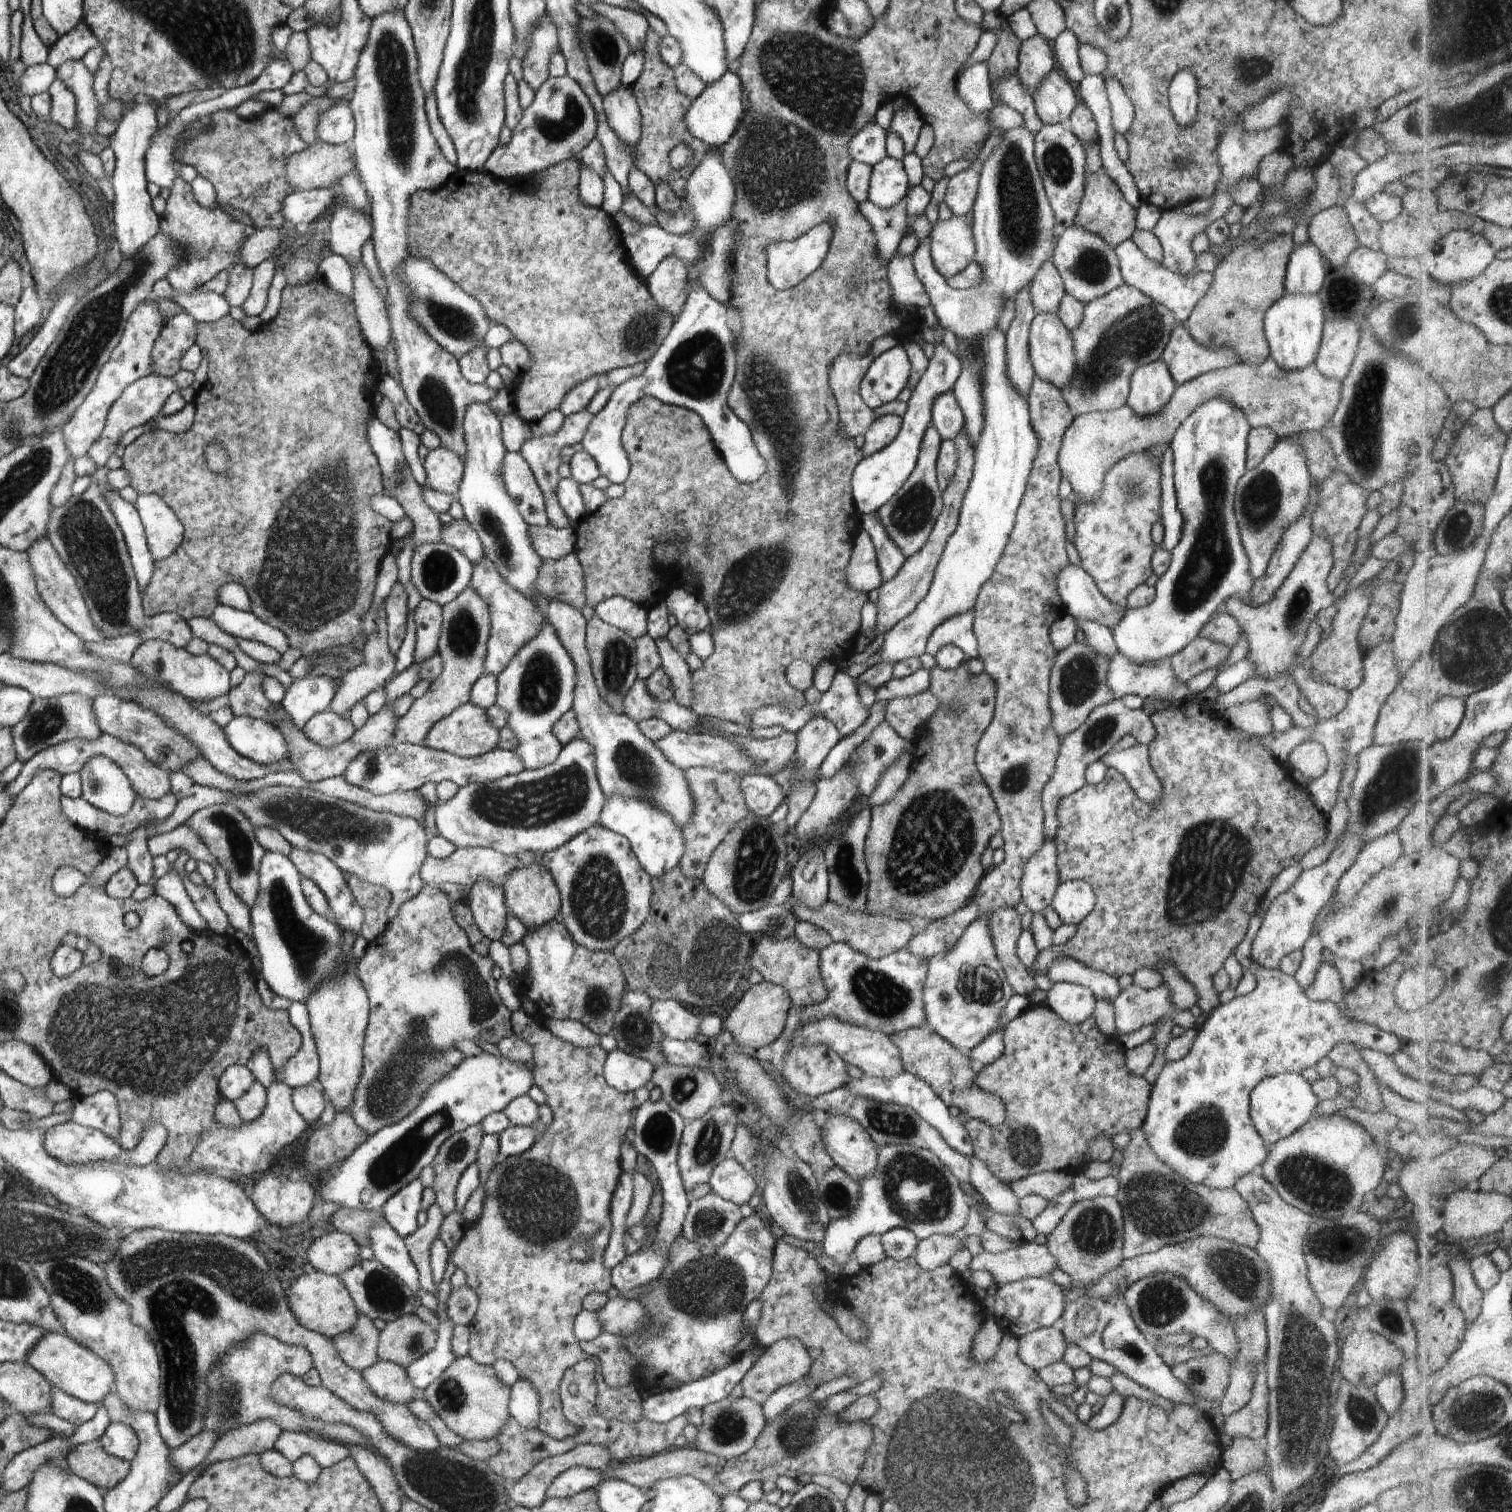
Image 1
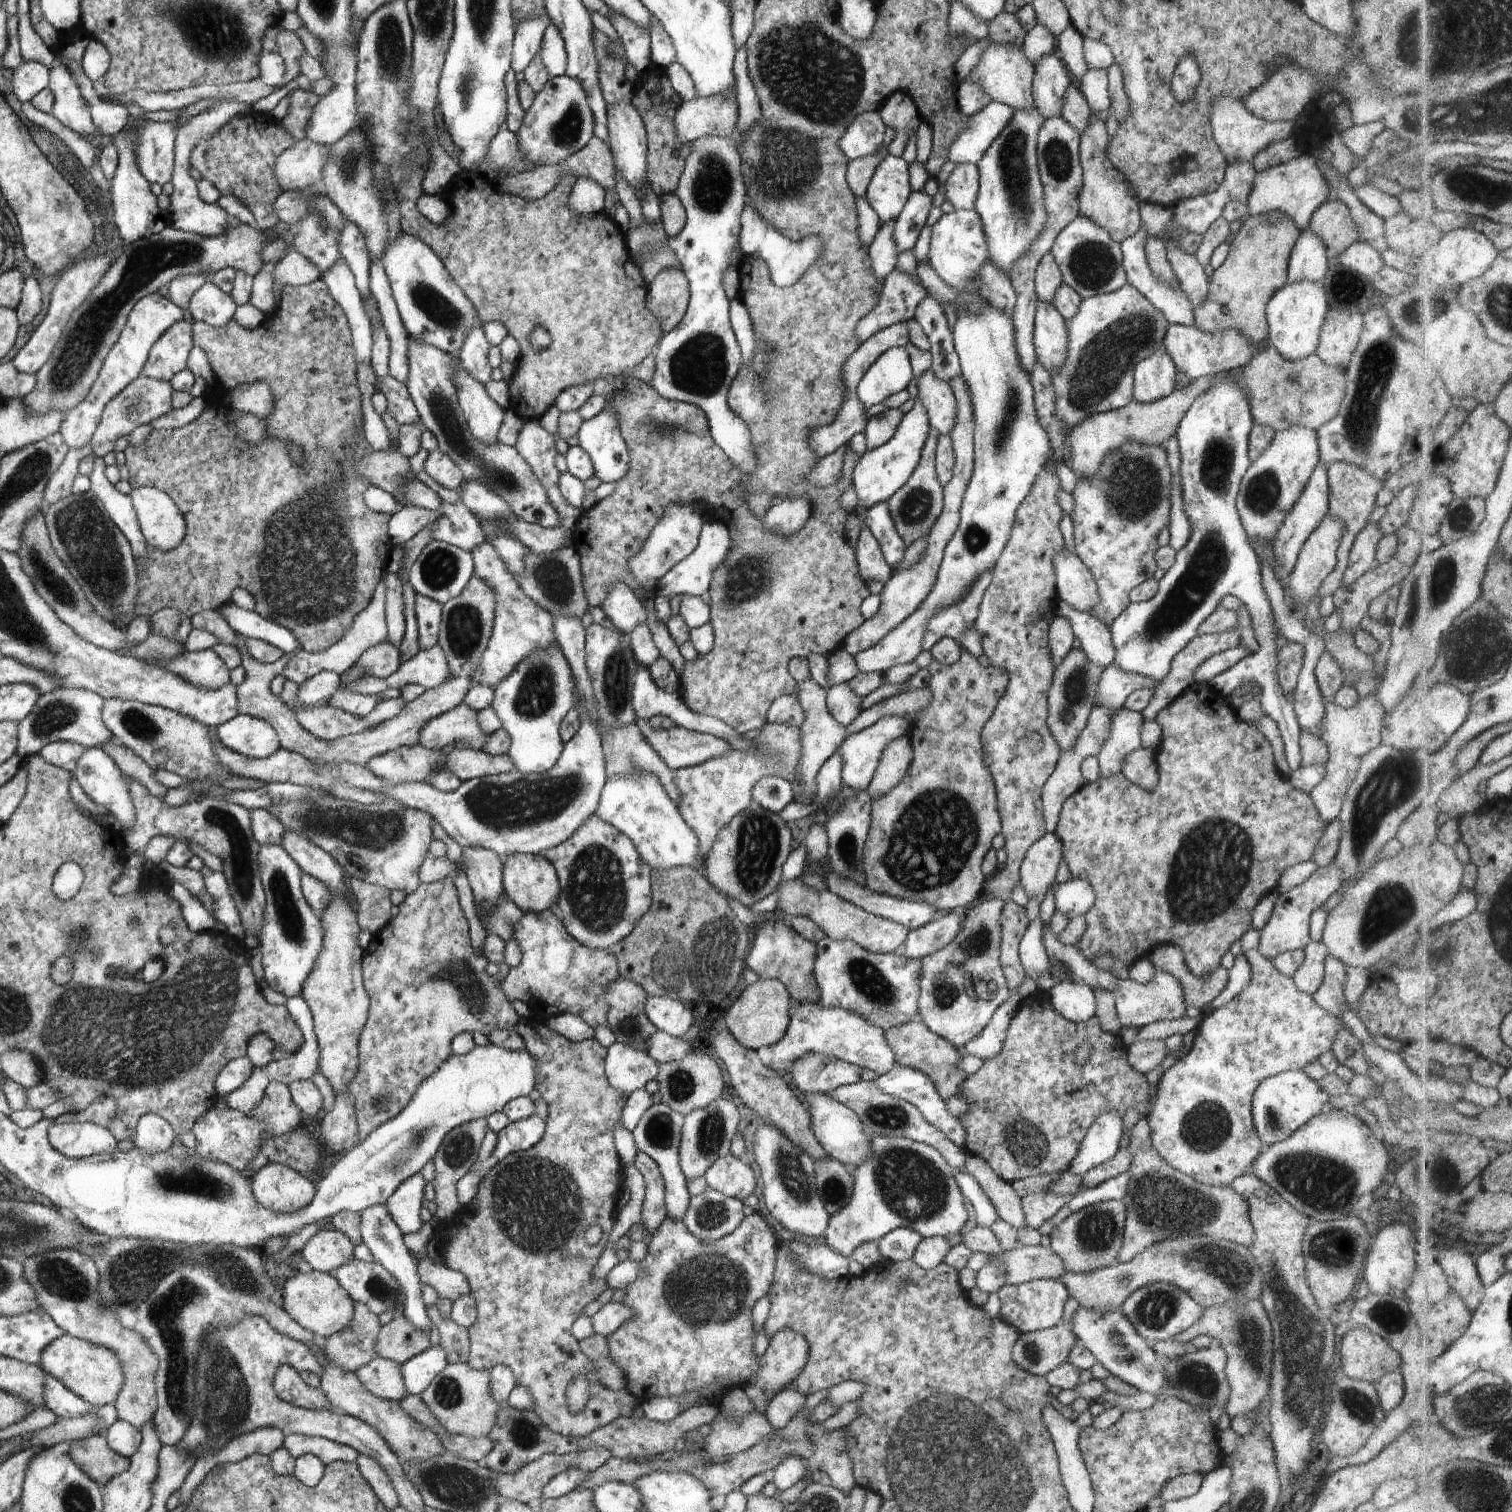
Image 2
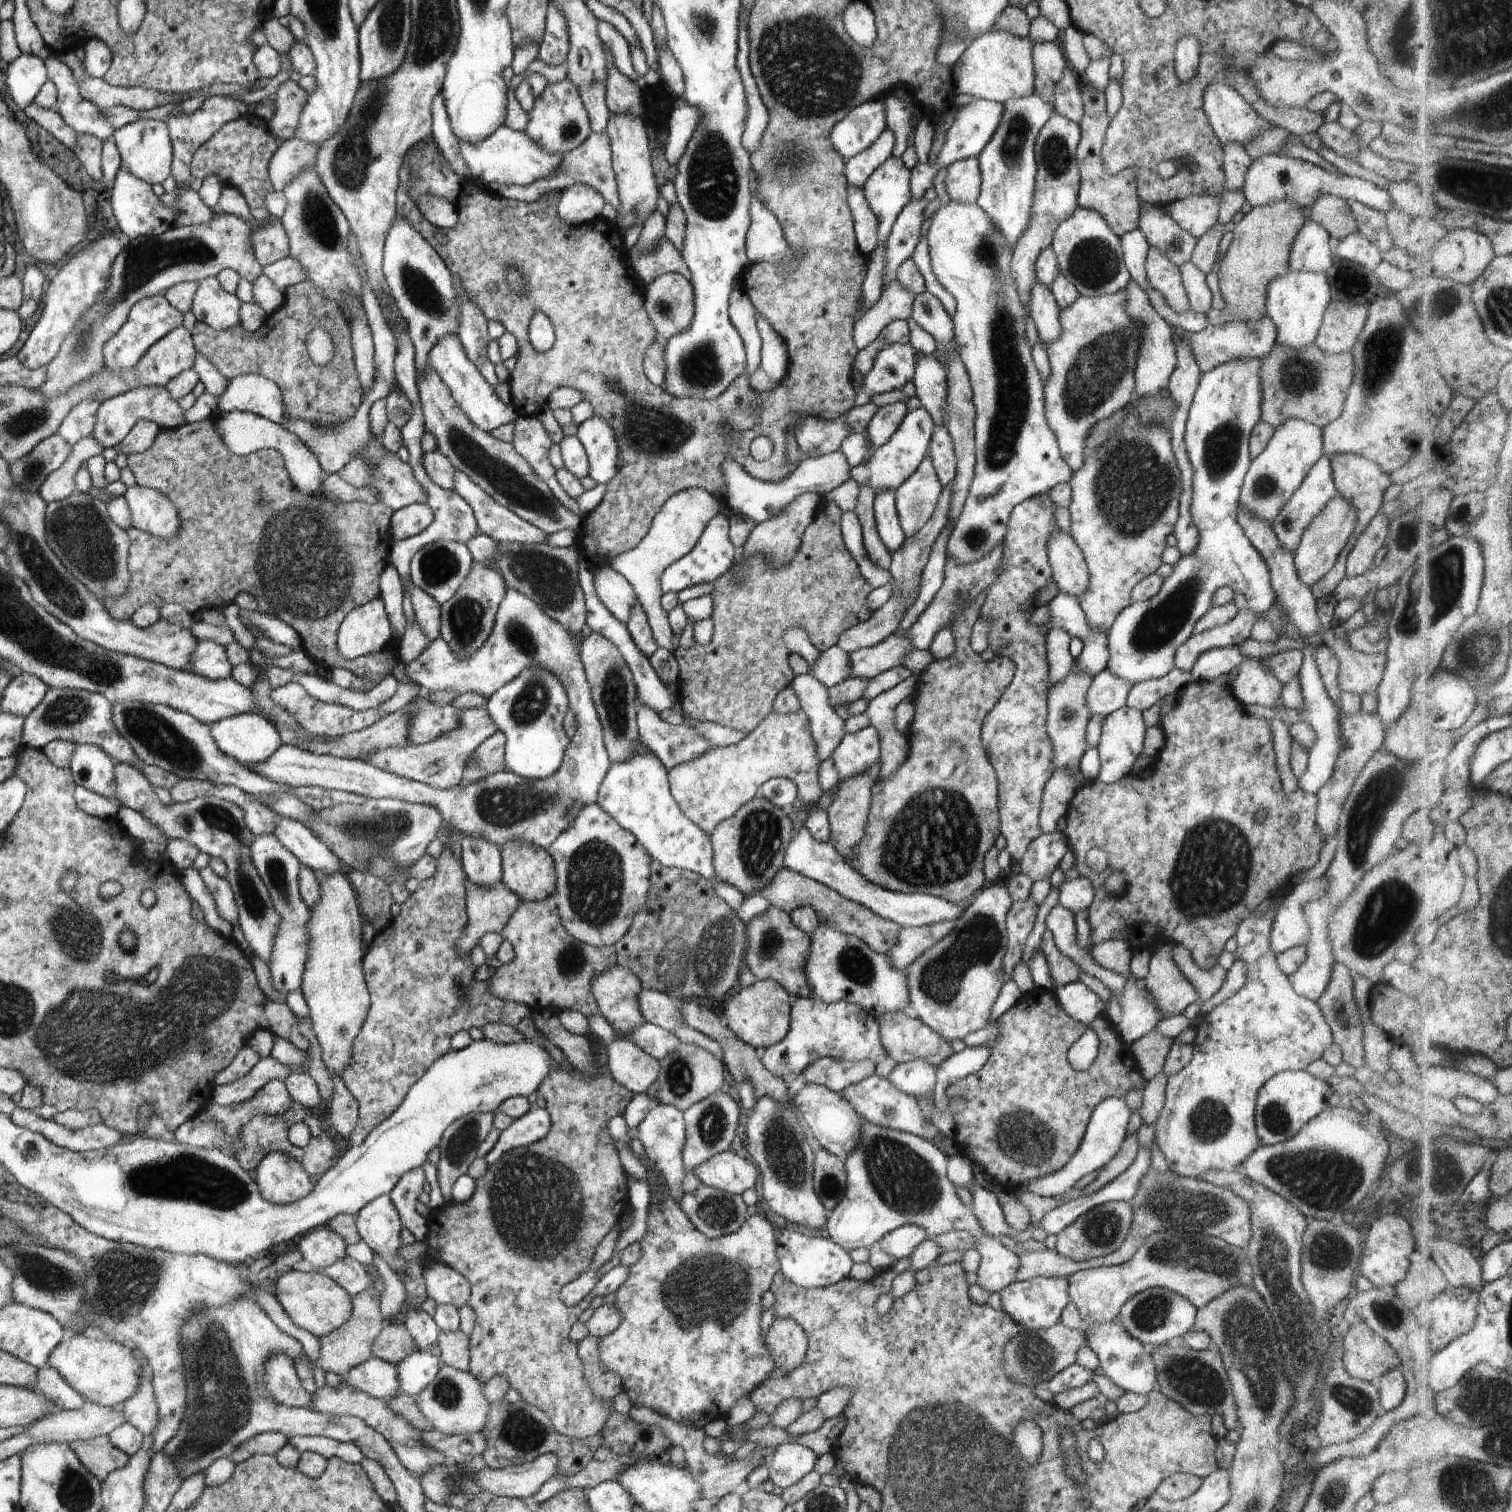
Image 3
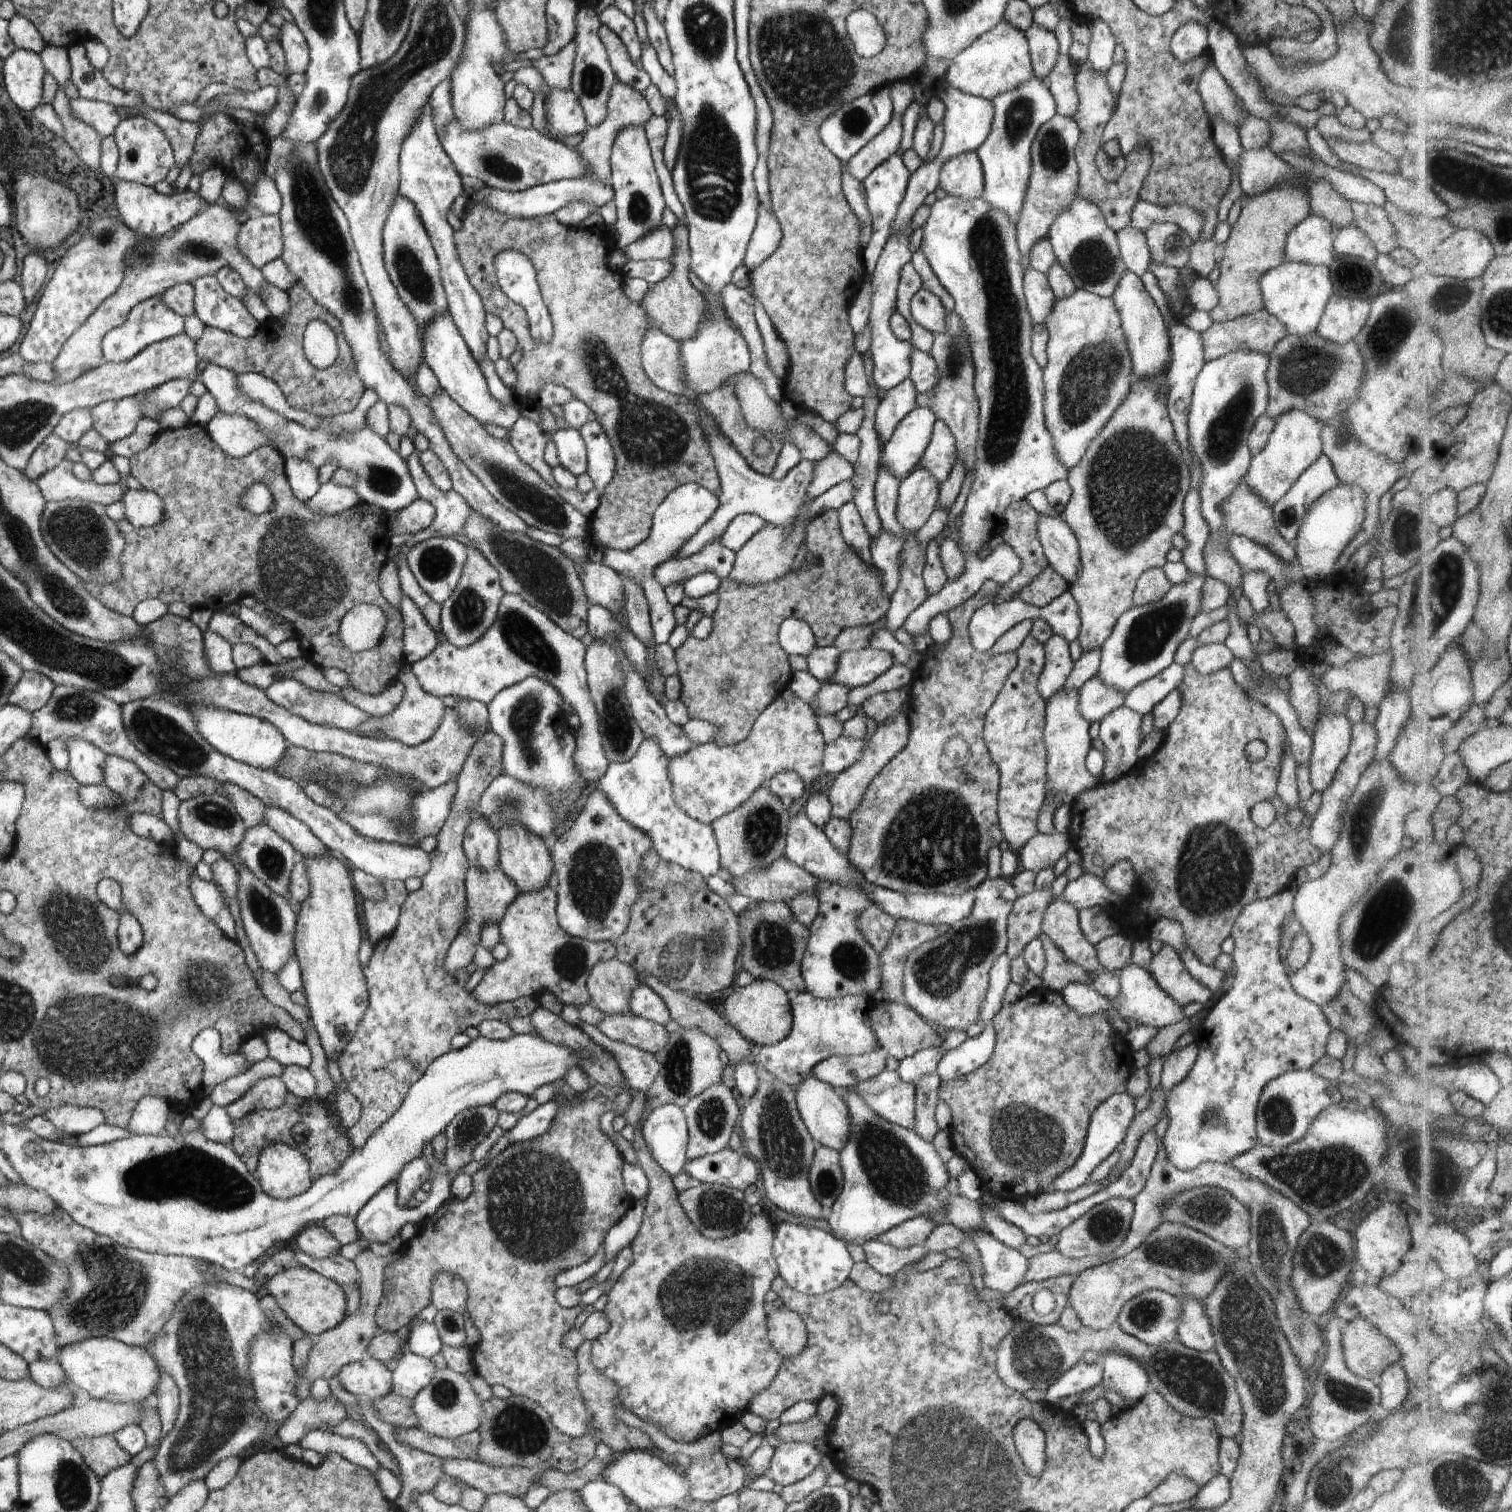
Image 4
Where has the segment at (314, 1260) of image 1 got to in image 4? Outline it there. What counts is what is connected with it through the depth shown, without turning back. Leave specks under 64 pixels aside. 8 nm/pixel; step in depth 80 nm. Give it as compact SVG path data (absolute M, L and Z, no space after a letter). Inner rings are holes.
M321 1224L308 1226L296 1238L300 1250L313 1259L327 1259L337 1255L342 1247L338 1239Z

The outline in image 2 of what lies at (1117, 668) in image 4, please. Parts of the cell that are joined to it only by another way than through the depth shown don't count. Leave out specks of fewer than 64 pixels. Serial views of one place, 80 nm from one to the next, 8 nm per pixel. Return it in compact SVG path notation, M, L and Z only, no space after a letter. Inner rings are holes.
M1234 369L1216 374L1212 380L1212 386L1208 386L1208 390L1202 392L1188 408L1176 432L1180 458L1182 458L1180 474L1182 474L1182 486L1184 486L1182 490L1184 512L1192 528L1186 548L1177 551L1175 564L1158 581L1157 594L1151 600L1131 603L1108 627L1108 630L1116 650L1114 664L1120 670L1140 674L1140 676L1152 678L1154 682L1162 683L1170 672L1174 656L1197 636L1198 628L1220 607L1220 600L1229 595L1238 598L1242 605L1246 606L1246 610L1252 614L1254 636L1260 648L1252 656L1246 656L1242 662L1238 662L1237 666L1212 678L1207 685L1216 690L1218 694L1228 697L1232 690L1236 690L1236 686L1248 680L1258 682L1262 688L1258 697L1260 706L1265 716L1278 726L1282 740L1284 740L1286 761L1291 772L1296 772L1302 768L1302 754L1300 754L1299 746L1301 727L1294 716L1292 701L1283 695L1277 678L1279 633L1275 624L1273 597L1272 593L1267 592L1262 585L1262 566L1260 566L1259 557L1246 536L1236 509L1242 478L1251 466L1248 456L1248 440L1255 423L1252 418L1252 406L1250 406L1250 392L1242 388L1242 382L1238 382L1234 374L1236 374Z

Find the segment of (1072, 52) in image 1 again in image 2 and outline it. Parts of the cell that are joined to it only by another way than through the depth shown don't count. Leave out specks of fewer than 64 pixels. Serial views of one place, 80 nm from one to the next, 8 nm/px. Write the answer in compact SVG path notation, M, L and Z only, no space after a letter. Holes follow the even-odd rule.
M1068 26L1057 37L1055 52L1076 83L1084 76L1084 72L1088 71L1086 60L1084 60L1083 37L1074 26Z

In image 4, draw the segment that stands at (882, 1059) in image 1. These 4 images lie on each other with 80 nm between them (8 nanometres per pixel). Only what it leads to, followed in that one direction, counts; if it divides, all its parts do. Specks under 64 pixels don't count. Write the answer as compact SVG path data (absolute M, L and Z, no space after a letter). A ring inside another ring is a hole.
M807 991L790 998L793 1024L790 1035L782 1042L760 1050L757 1064L790 1086L798 1086L808 1079L808 1073L820 1062L831 1057L861 1056L879 1048L872 1032L869 1011L871 1005L862 996L836 996L829 1000L815 998Z

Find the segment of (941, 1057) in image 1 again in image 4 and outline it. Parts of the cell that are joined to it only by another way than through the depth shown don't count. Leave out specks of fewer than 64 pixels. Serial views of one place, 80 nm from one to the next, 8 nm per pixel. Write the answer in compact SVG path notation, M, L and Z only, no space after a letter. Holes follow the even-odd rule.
M886 1001L882 1004L872 1004L869 1011L870 1024L872 1032L876 1036L879 1048L883 1049L887 1056L902 1061L914 1056L922 1050L930 1048L940 1048L943 1035L936 1034L926 1020L919 1016L907 1005L901 1001Z

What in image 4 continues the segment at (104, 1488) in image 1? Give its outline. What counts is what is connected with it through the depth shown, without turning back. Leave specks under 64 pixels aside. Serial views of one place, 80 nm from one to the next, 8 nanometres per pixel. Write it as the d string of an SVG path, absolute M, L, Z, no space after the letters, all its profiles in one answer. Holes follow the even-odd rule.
M114 1435L72 1439L71 1443L98 1478L128 1464L133 1458L121 1446L118 1446Z

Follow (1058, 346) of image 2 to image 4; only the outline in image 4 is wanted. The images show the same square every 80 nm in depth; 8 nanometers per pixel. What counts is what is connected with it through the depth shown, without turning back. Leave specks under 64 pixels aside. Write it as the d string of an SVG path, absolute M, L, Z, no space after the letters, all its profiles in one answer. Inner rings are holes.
M1029 267L1024 272L1023 292L1032 323L1046 325L1046 316L1050 314L1055 300L1046 274Z

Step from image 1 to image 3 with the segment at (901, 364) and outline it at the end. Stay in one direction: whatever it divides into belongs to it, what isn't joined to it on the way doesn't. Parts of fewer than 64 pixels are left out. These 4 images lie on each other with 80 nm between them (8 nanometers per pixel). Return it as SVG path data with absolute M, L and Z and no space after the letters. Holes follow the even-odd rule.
M897 343L887 345L873 354L873 366L863 377L861 389L855 394L855 406L872 403L872 398L901 390L915 376L915 351Z

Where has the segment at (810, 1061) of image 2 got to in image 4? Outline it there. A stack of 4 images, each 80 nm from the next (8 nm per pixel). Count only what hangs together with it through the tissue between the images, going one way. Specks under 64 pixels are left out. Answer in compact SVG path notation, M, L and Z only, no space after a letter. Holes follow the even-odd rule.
M880 1048L861 1056L831 1057L814 1066L812 1074L833 1088L840 1086L852 1089L881 1074L886 1068L887 1057L885 1051Z

